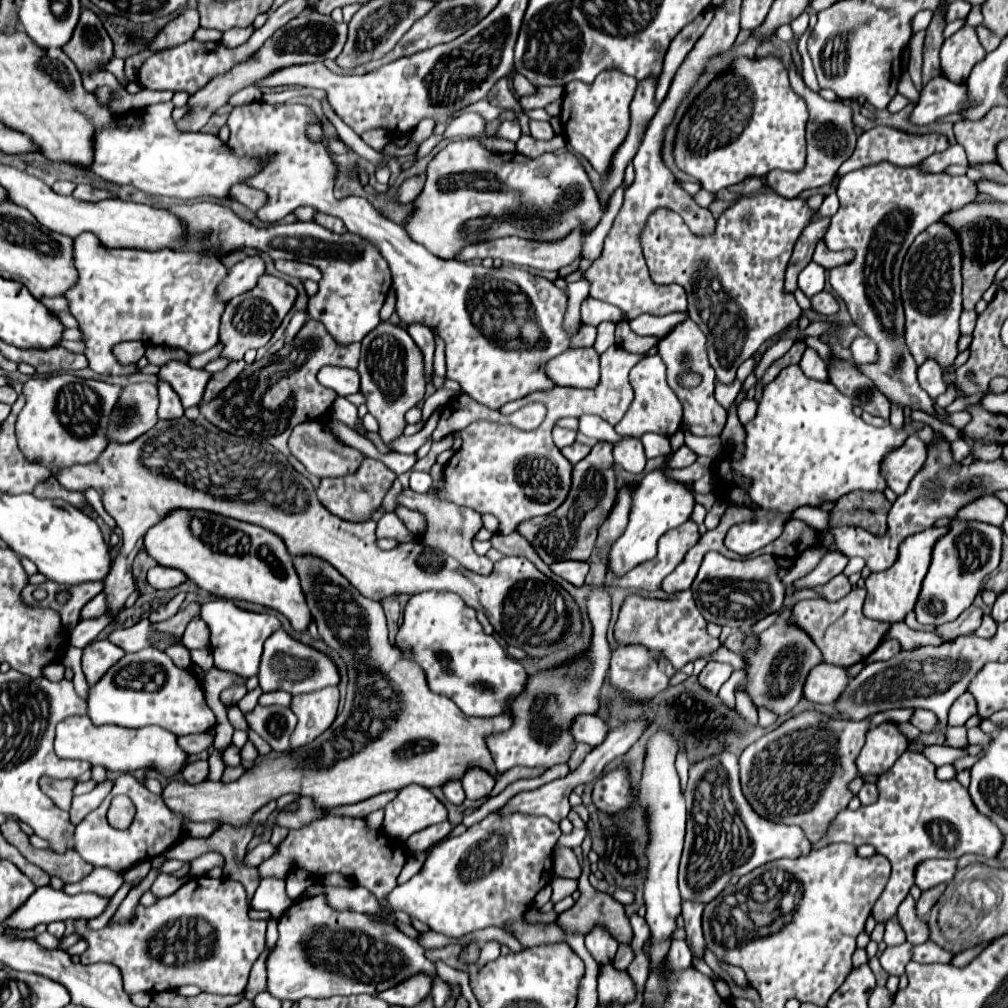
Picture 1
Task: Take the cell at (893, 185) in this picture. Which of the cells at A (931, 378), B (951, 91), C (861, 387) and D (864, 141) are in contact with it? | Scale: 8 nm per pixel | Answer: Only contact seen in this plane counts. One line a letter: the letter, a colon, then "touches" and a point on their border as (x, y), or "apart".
A: touches (921, 386)
B: apart
C: touches (873, 383)
D: touches (879, 163)

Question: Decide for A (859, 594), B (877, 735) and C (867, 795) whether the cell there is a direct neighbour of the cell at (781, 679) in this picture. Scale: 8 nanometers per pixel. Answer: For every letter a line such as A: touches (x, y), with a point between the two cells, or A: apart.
A: touches (805, 633)
B: apart
C: apart

